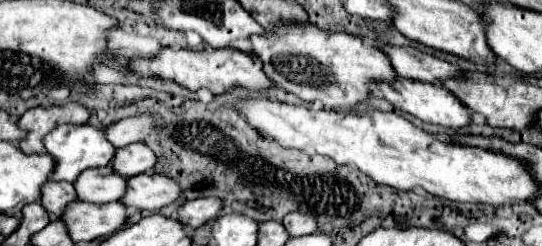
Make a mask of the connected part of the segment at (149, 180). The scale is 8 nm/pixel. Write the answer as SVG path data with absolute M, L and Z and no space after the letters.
M152 170L130 178L130 186L122 202L140 210L160 210L182 198L182 188L166 174L152 174Z

